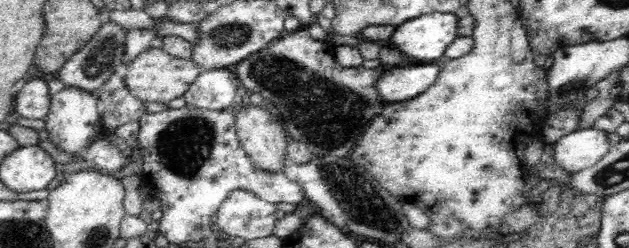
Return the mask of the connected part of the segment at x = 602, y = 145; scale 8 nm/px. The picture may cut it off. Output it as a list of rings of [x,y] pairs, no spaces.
[[[592,127],[561,137],[553,143],[555,163],[571,175],[590,167],[611,149],[607,134]]]

